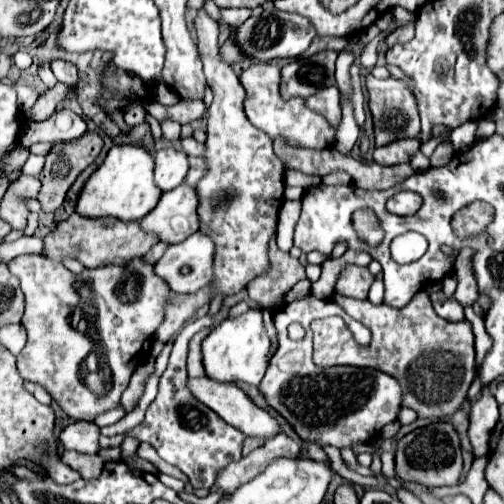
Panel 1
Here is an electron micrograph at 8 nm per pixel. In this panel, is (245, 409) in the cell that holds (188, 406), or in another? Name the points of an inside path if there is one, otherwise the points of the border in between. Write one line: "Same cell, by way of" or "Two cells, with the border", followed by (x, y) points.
Two cells, with the border (188, 379), (185, 380), (186, 387), (198, 401), (201, 401), (212, 411), (215, 411), (226, 423), (243, 431), (247, 436)

